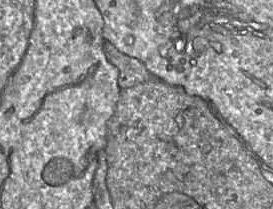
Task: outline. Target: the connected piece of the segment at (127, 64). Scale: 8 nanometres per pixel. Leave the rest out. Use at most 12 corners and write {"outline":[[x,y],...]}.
{"outline":[[105,39],[107,60],[119,70],[121,90],[146,82],[151,73],[141,61]]}

